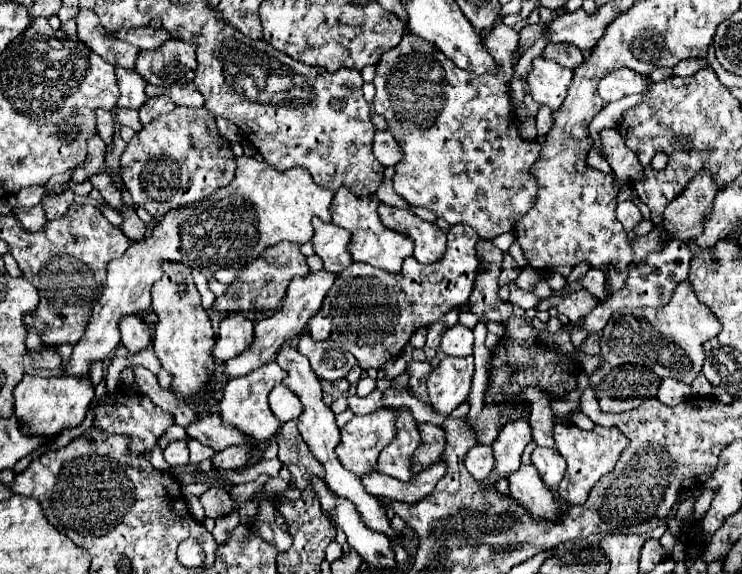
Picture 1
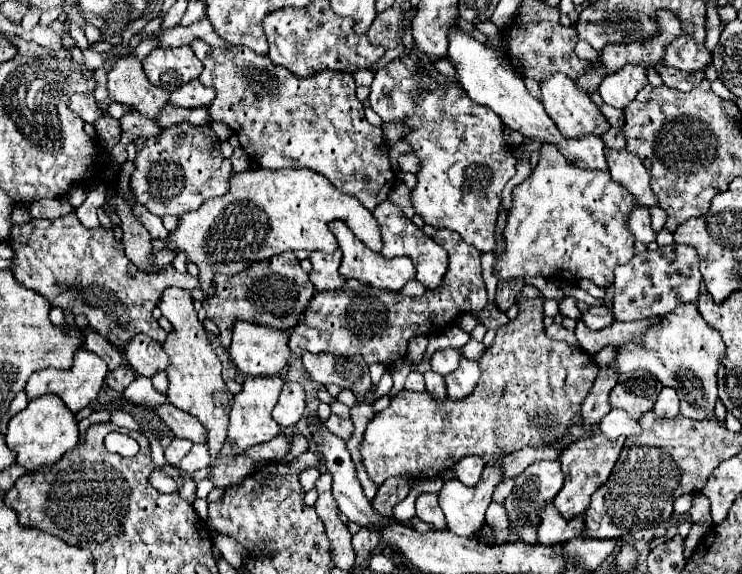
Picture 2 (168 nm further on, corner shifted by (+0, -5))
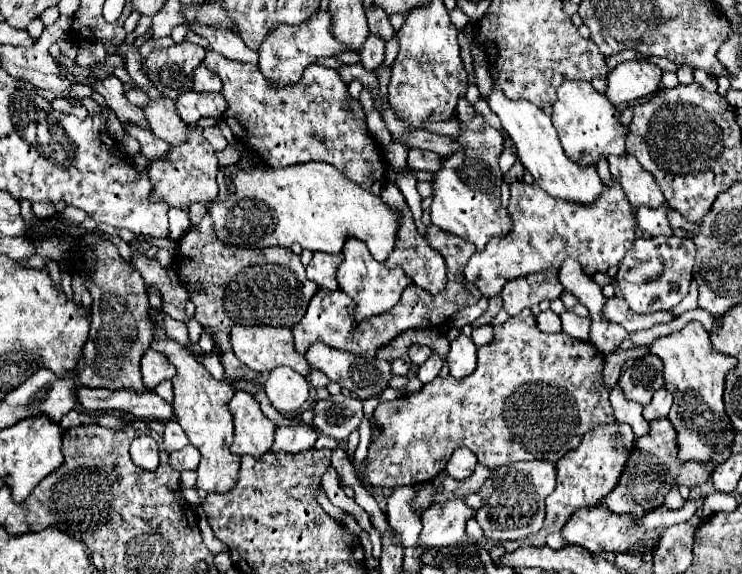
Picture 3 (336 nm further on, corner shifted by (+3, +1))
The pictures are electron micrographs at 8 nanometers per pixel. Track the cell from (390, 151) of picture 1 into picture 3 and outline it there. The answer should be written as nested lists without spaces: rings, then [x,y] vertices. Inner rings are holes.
[[[410,149],[408,151],[408,167],[412,171],[436,171],[440,165],[440,155],[432,151],[422,151],[422,149]]]

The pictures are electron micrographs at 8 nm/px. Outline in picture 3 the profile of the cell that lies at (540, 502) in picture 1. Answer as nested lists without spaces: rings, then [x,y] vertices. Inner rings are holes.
[[[598,505],[592,509],[578,509],[570,521],[562,527],[562,539],[570,545],[580,545],[592,553],[598,551],[636,551],[636,553],[646,553],[652,551],[656,547],[656,539],[660,537],[658,531],[638,531],[638,533],[630,533],[628,529],[636,523],[636,517],[632,515],[614,515],[612,511],[608,511],[606,507]]]

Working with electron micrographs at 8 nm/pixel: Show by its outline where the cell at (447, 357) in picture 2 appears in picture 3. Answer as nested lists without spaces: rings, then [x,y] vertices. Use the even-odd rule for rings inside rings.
[[[432,351],[432,355],[426,359],[426,363],[420,365],[420,369],[418,369],[418,379],[420,379],[422,383],[430,383],[432,379],[436,379],[436,375],[438,375],[440,369],[442,369],[442,365],[444,365],[444,359],[442,359],[436,351]]]

